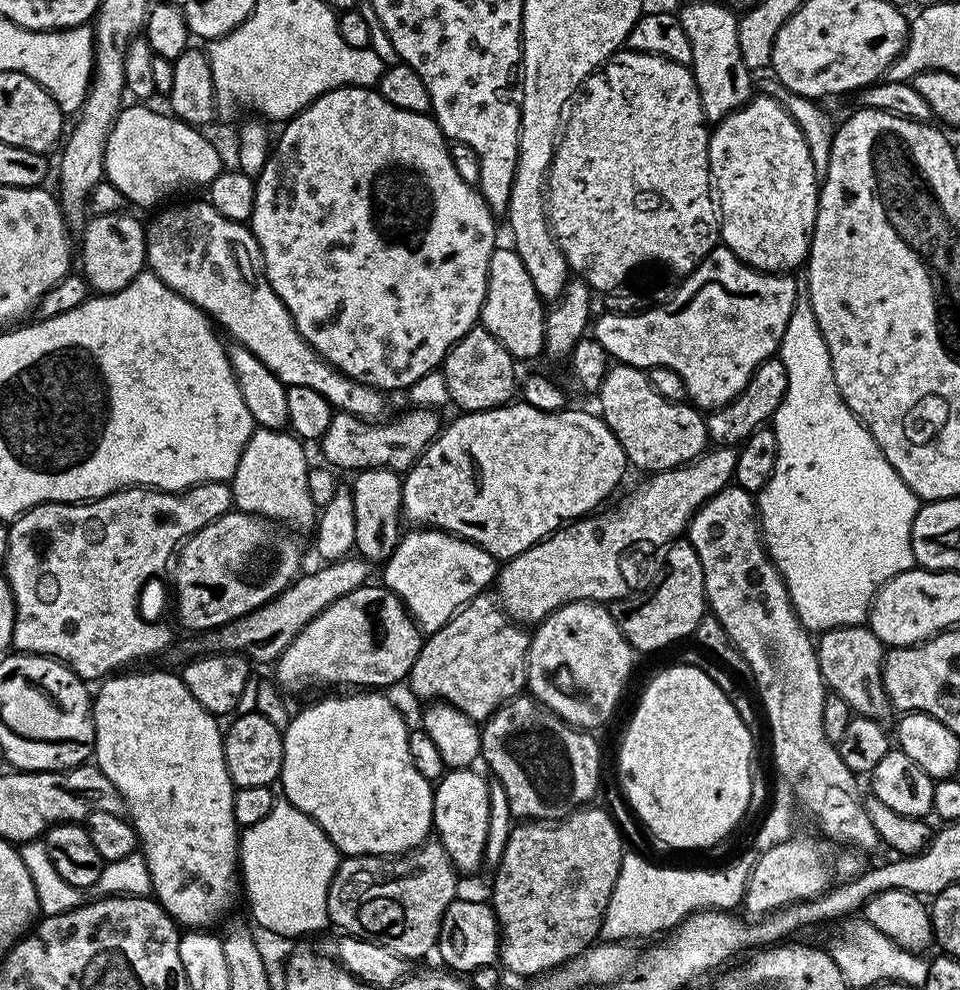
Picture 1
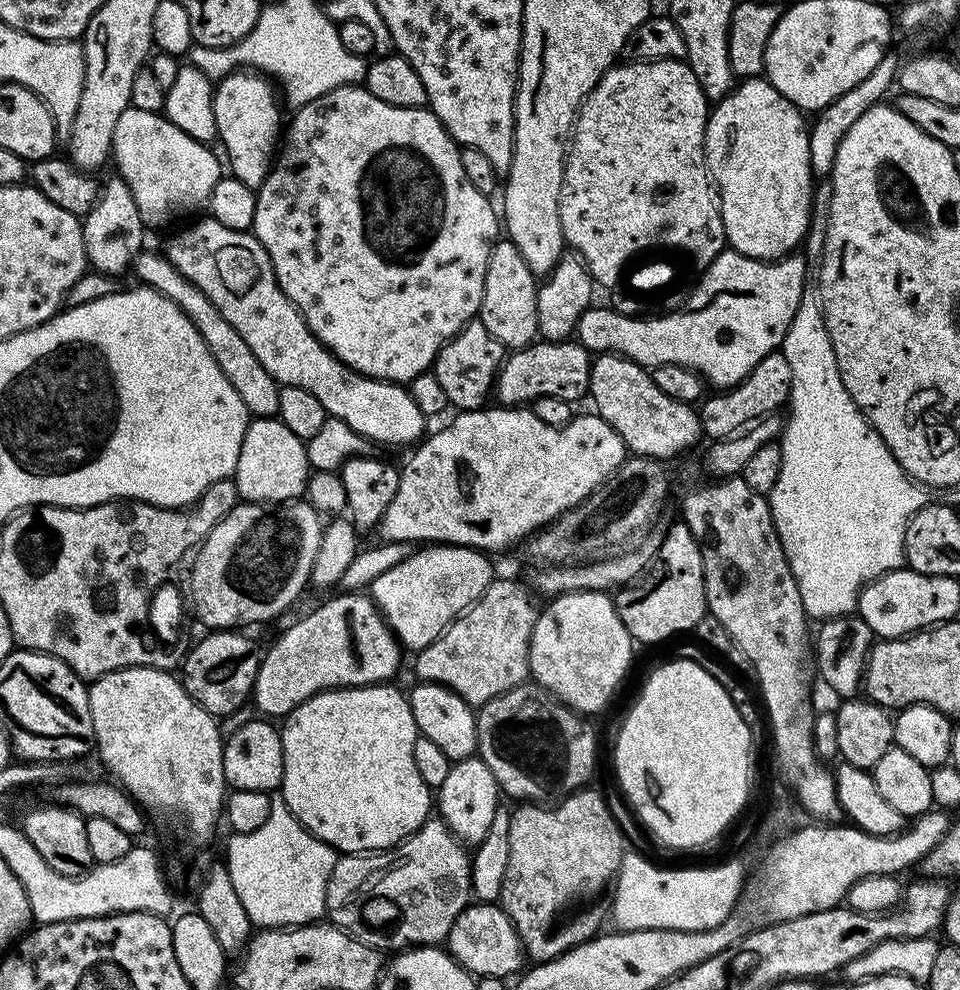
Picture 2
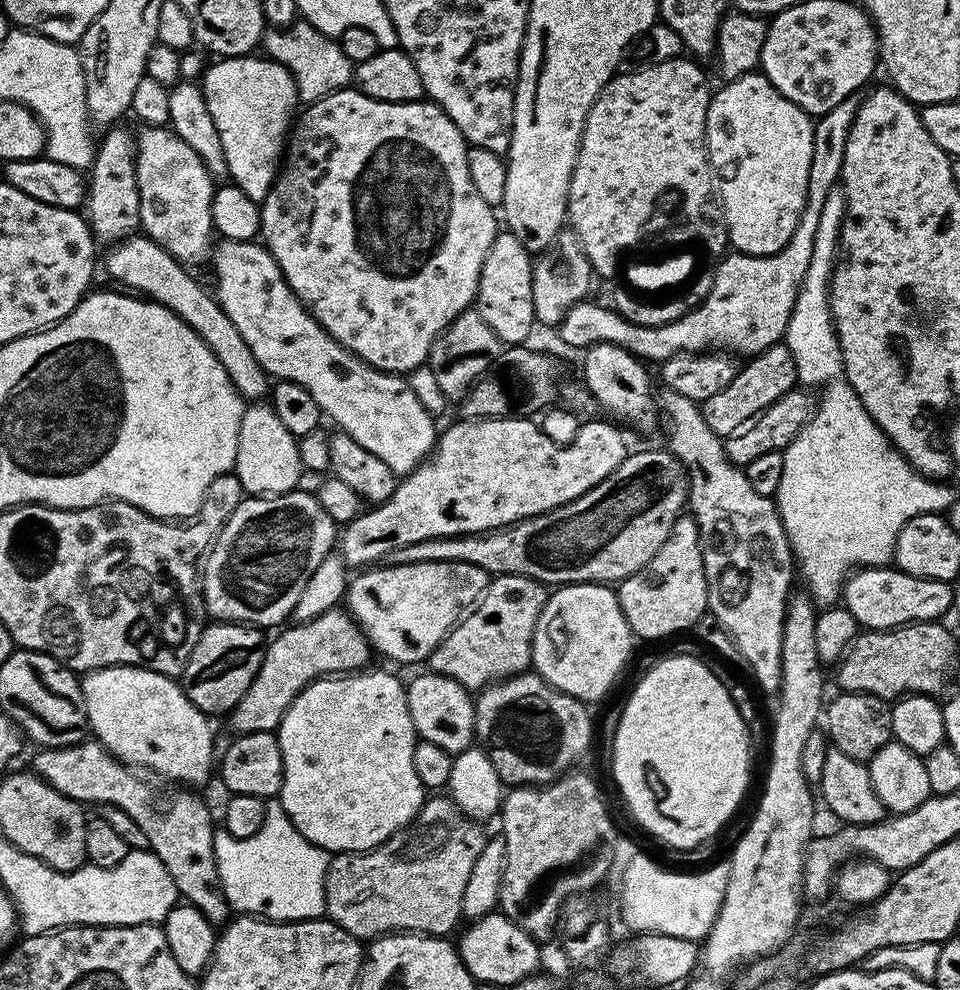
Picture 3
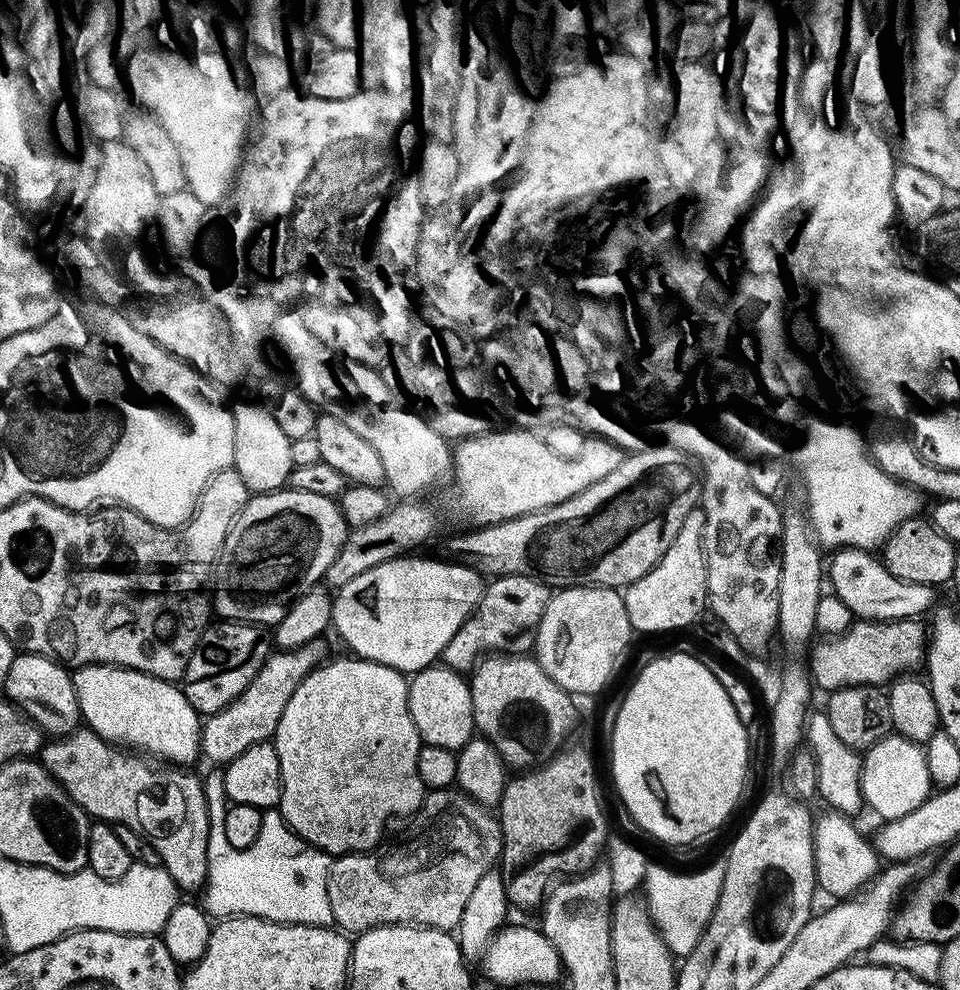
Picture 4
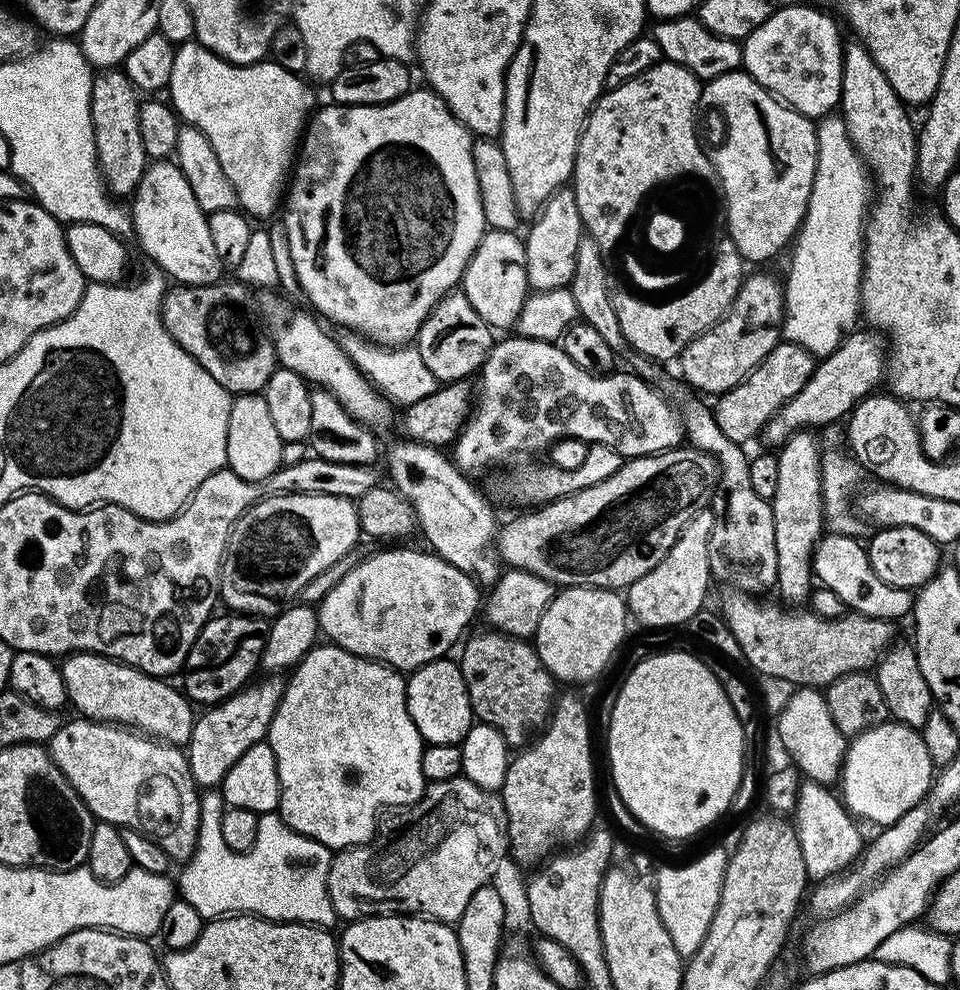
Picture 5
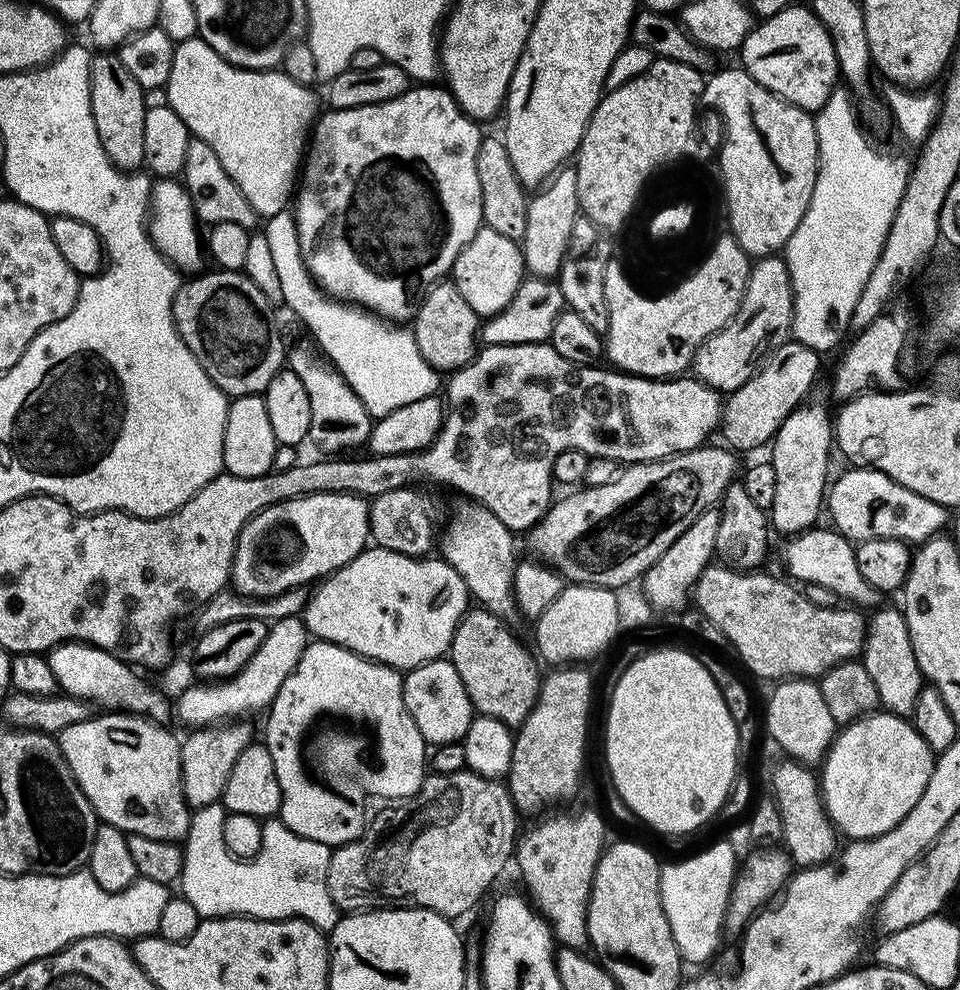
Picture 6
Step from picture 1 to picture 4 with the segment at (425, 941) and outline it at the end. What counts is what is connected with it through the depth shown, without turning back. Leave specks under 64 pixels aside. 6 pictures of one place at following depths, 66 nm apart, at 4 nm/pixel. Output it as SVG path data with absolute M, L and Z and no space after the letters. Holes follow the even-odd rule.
M459 787L433 788L425 795L397 840L381 843L367 852L337 855L328 866L328 893L335 927L348 934L359 934L383 924L455 929L478 878L495 865L492 864L495 860L497 863L501 859L504 850L500 821L488 812L491 811L485 805L461 792Z

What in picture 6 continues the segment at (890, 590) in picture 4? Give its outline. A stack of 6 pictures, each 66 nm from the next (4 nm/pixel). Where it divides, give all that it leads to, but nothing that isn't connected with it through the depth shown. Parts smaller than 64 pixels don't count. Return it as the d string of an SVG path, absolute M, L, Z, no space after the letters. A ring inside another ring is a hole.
M813 527L787 541L789 543L784 550L784 562L789 572L787 575L804 584L826 586L826 590L834 590L834 594L841 601L851 602L856 606L876 603L879 605L881 603L879 600L882 600L881 593L877 592L874 586L870 586L870 582L866 582L866 578L862 578L862 574L858 574L858 562L853 541L849 540L847 536L841 536L835 530L820 527Z

